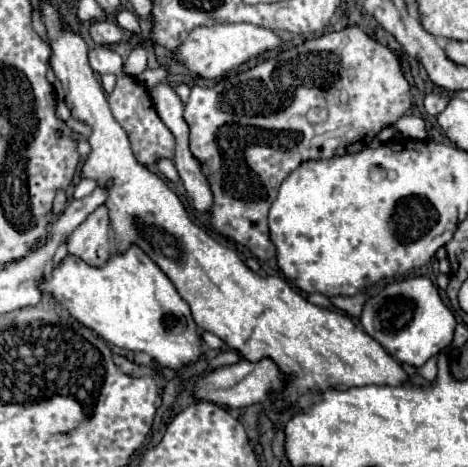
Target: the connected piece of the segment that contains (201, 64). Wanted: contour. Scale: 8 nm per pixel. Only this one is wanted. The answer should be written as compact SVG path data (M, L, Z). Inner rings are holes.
M212 24L212 26L198 26L188 36L186 42L182 42L172 56L184 64L192 74L198 74L202 78L220 78L232 68L238 68L240 64L256 58L258 54L264 54L266 50L278 48L280 38L268 30L254 24Z

